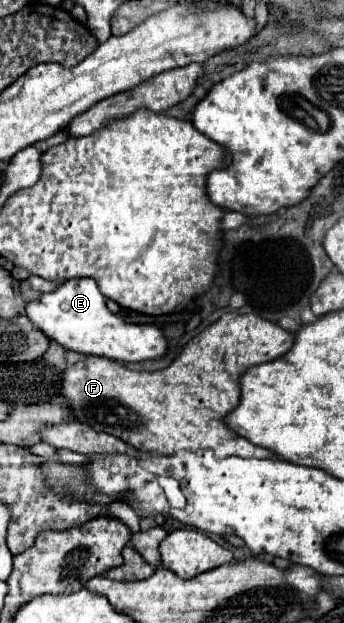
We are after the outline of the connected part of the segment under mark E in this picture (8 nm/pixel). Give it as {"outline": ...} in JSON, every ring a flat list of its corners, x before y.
{"outline":[[83,277,83,279,69,279,65,281,57,291,53,293,43,293,37,301,27,303,27,317,51,339,57,341,59,345,63,345,69,351,77,351,83,355,99,355,105,359,113,359,113,361,123,361,123,363,131,363,131,361,145,361,145,359,159,359,165,357,167,353,167,337,163,337,163,331,155,325,133,325,133,323,125,323,119,315,113,315,107,305,105,305,105,297,101,295,95,279]]}

